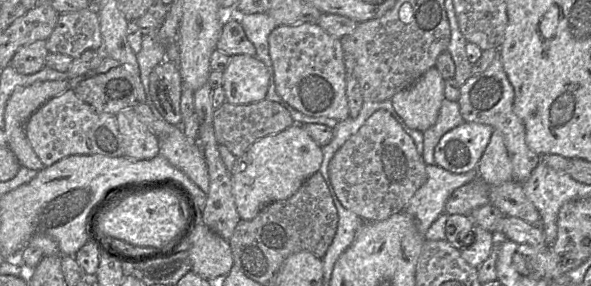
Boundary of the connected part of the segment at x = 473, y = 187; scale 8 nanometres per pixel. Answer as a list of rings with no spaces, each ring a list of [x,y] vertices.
[[[477,177],[452,192],[445,204],[445,213],[470,216],[473,210],[490,203],[489,192],[490,185]]]

